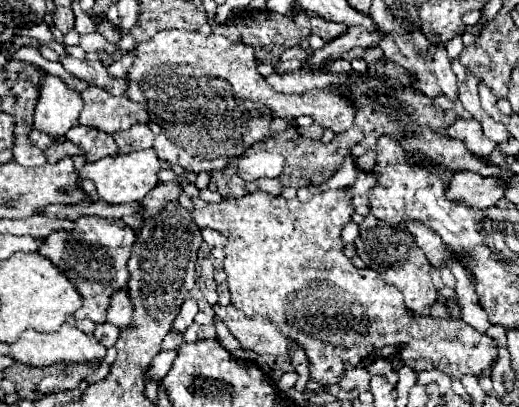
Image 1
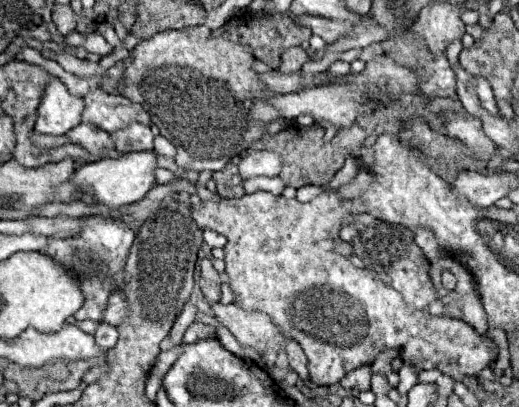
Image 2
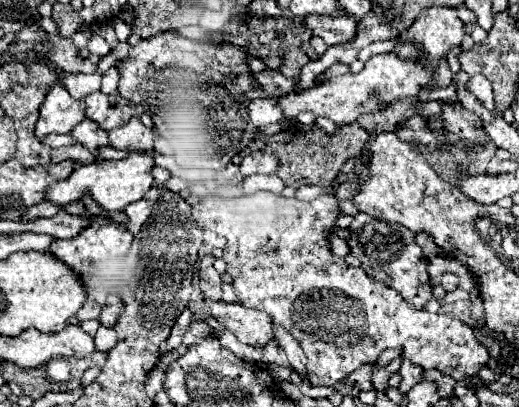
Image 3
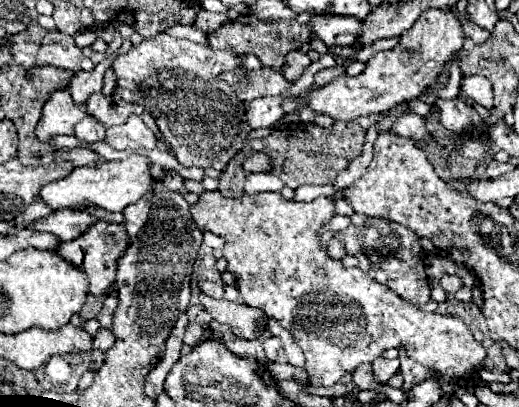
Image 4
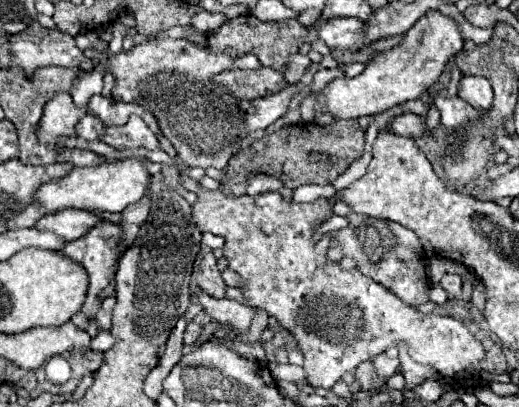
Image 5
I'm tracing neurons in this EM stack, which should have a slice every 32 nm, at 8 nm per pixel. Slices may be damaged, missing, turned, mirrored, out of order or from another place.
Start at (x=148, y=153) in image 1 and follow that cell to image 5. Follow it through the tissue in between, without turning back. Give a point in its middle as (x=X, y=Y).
(x=106, y=188)

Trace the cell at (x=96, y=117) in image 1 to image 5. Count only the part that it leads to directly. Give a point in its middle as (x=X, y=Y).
(x=117, y=113)

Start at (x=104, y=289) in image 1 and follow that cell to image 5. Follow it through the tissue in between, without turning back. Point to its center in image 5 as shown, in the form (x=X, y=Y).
(x=97, y=252)

